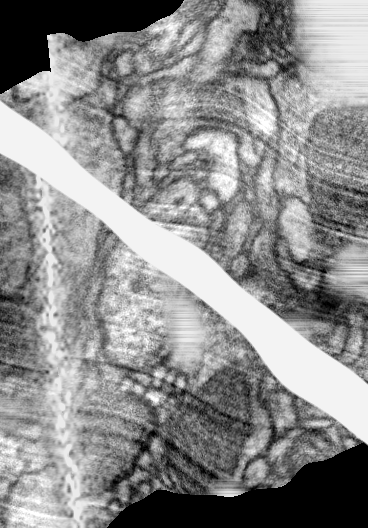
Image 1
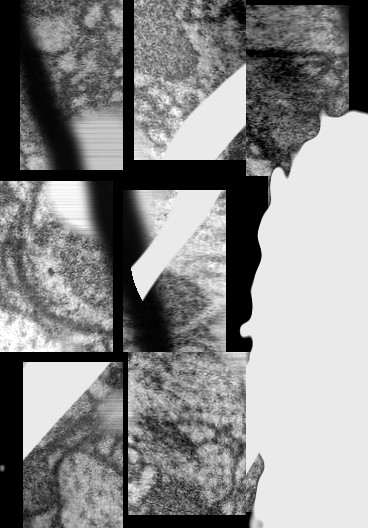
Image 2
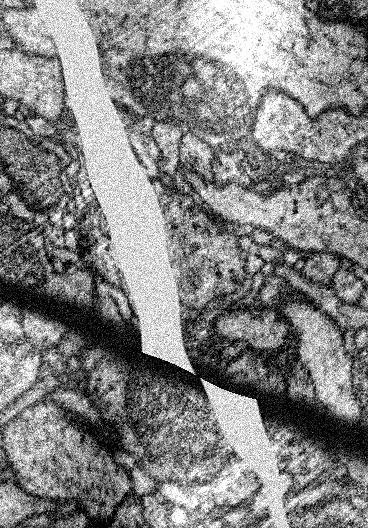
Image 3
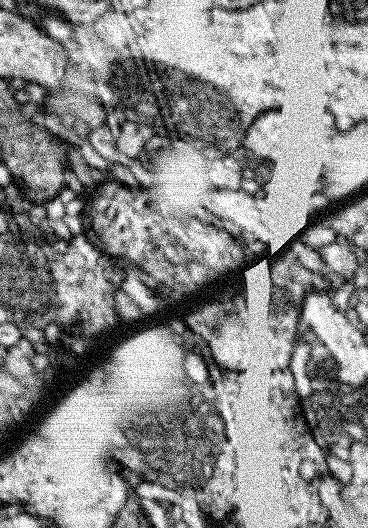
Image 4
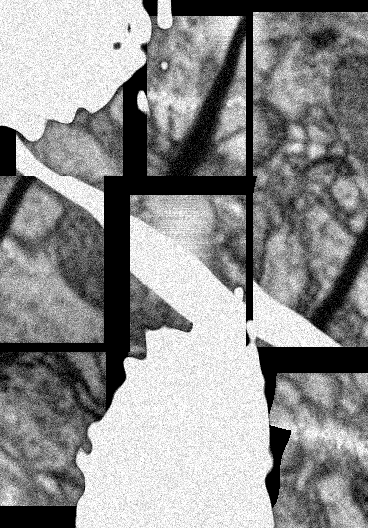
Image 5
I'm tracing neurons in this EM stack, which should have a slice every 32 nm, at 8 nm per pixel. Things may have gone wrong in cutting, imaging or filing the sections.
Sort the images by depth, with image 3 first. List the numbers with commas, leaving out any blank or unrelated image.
3, 5, 4, 1, 2

